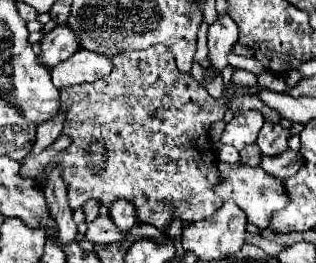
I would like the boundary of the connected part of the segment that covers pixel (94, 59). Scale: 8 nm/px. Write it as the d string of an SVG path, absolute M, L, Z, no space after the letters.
M81 49L69 61L63 61L57 67L53 67L51 75L53 75L53 85L61 89L79 83L93 83L111 73L111 69L113 63L109 57Z

